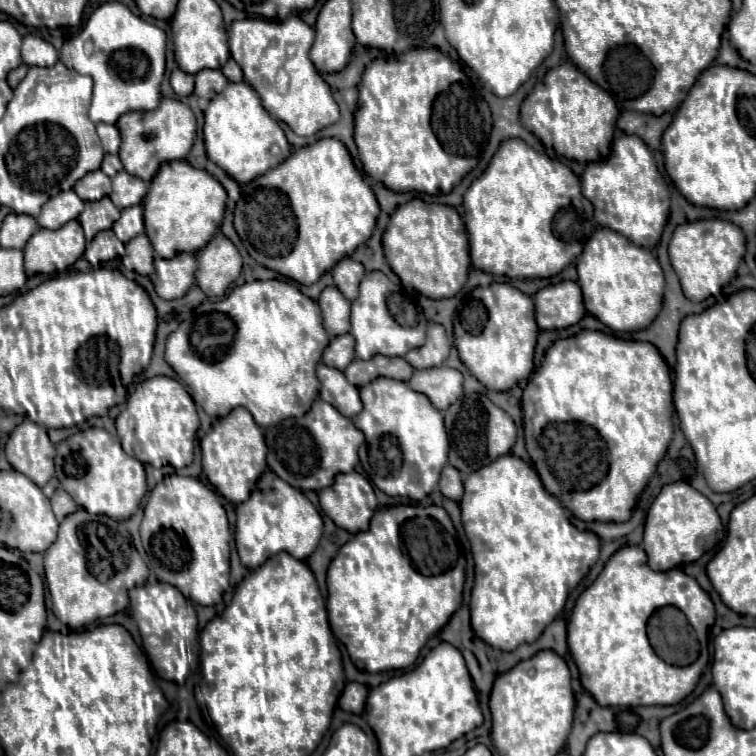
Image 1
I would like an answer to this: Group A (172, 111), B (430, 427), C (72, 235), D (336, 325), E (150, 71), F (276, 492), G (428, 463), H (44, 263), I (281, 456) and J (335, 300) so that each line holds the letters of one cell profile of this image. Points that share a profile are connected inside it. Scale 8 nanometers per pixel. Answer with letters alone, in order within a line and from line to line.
A
B G
C H
D J
E
F
I

